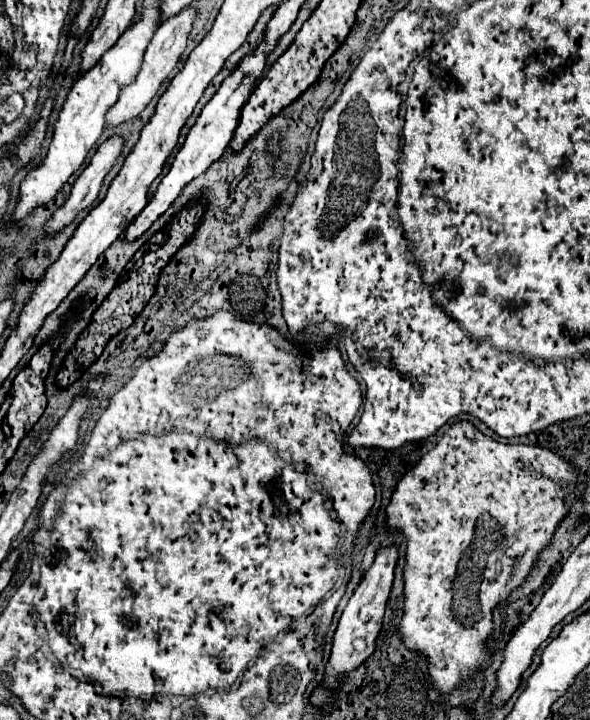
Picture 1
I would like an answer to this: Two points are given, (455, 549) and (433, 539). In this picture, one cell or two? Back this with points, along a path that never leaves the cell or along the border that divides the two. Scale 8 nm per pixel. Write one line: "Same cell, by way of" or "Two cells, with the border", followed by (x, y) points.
Same cell, by way of (443, 542), (433, 535)

